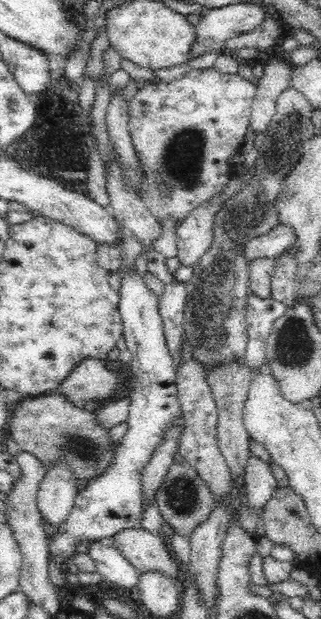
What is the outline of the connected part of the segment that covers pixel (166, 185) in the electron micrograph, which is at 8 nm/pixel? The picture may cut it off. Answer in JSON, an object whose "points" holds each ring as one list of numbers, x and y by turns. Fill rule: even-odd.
{"points":[[209,67,204,70,188,69,182,78,168,83,148,82,130,100,128,130,141,166,141,194,147,209,157,218,160,229,168,218,182,223,198,206,210,202,226,188,233,174,230,159,241,151,244,144,256,90,254,82,240,78,238,74,221,74,214,67]]}

